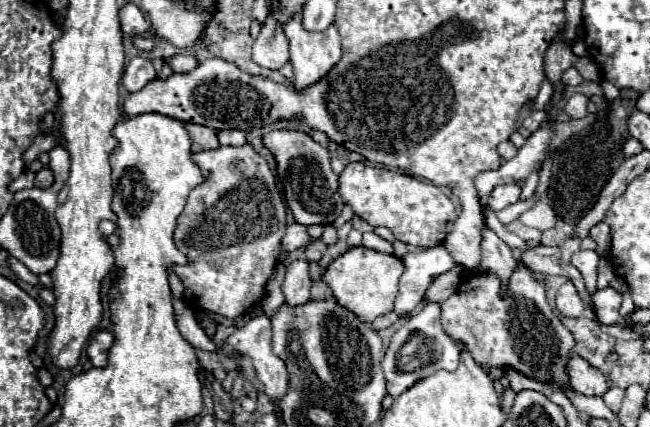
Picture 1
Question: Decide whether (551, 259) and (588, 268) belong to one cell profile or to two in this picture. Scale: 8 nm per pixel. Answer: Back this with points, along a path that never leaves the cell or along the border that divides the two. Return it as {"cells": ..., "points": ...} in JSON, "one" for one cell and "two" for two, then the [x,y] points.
{"cells":"two","points":[[569,262],[570,265],[573,265],[581,272],[585,288],[590,295]]}

